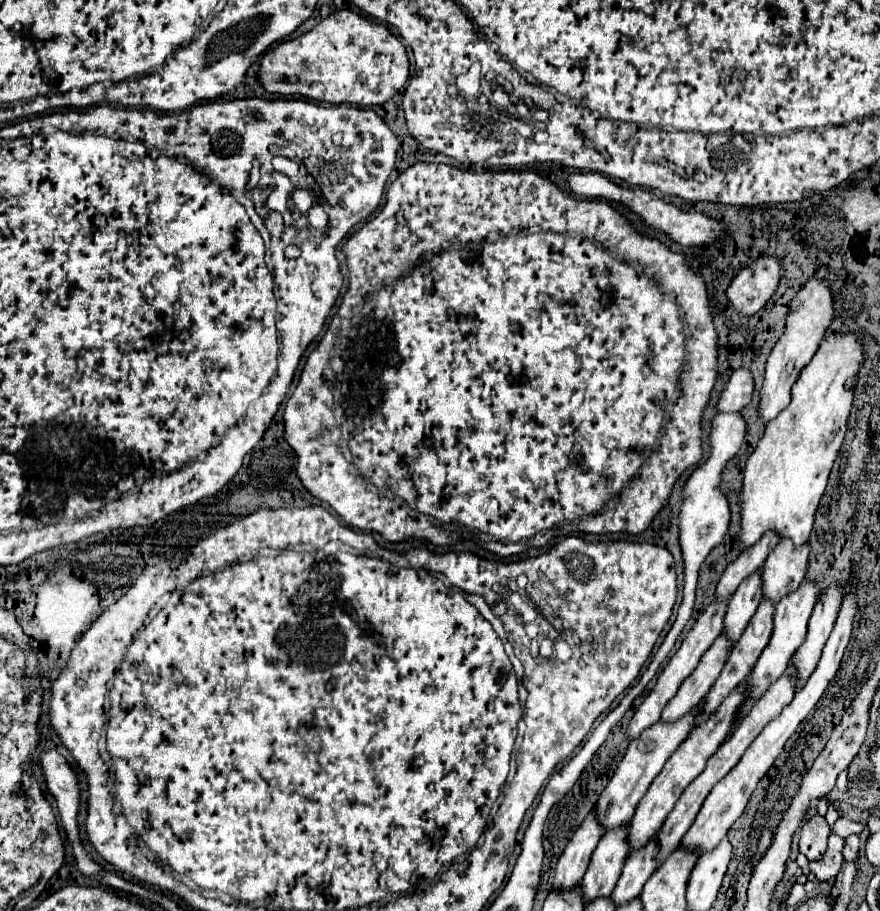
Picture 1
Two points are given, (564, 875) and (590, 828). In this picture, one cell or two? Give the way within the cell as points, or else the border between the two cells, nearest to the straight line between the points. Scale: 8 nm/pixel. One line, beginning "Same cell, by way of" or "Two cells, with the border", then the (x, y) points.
Same cell, by way of (571, 869)

